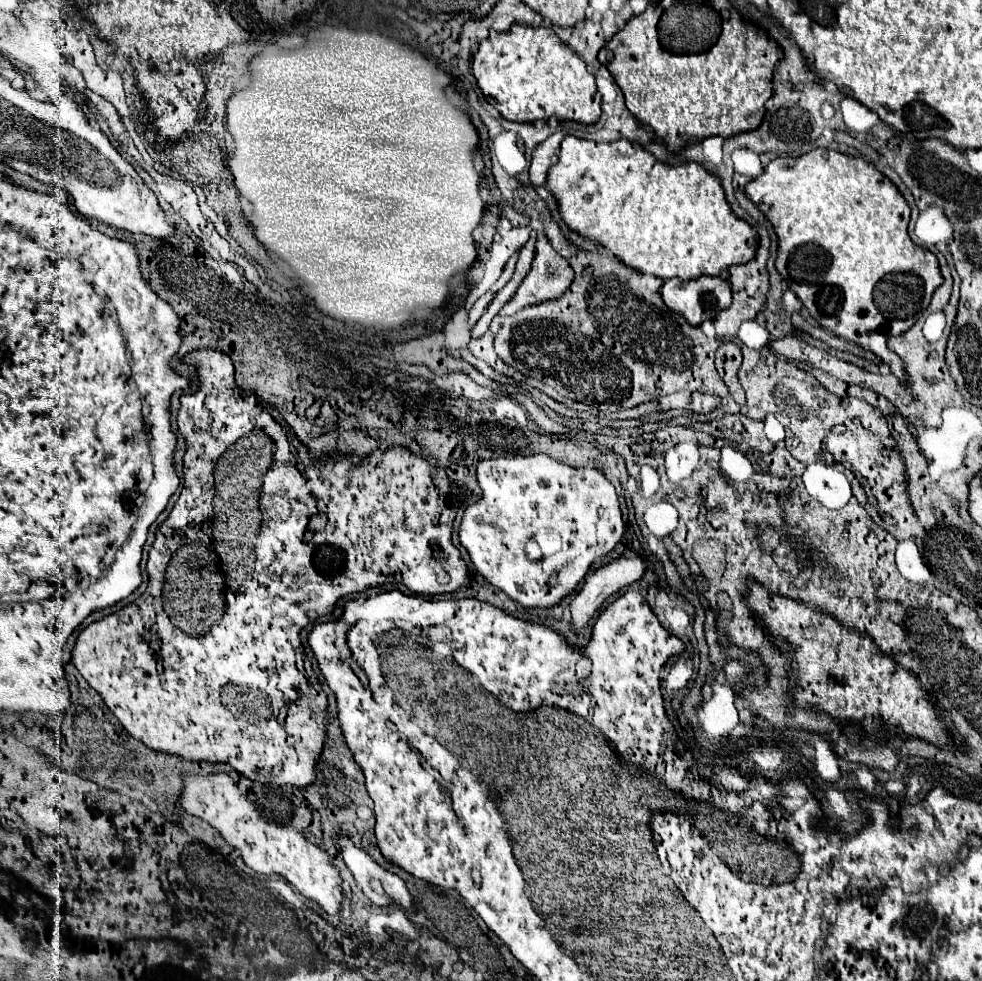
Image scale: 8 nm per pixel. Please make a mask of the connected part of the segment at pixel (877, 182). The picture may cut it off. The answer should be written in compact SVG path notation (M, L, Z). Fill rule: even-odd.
M815 148L799 158L775 158L767 164L767 168L763 170L761 176L757 176L755 180L751 180L745 186L745 194L749 196L749 200L759 208L759 212L773 224L773 230L777 234L777 260L775 260L775 268L777 272L783 276L783 280L787 282L789 290L793 290L797 294L797 298L801 300L801 304L809 310L809 314L817 320L817 324L833 334L837 334L843 340L849 340L853 344L859 344L865 350L875 352L885 364L895 360L895 354L887 348L887 338L889 336L899 336L903 332L907 332L915 322L915 314L919 316L927 306L929 300L933 296L933 292L941 286L941 272L939 272L939 262L935 258L935 254L931 254L929 250L915 246L907 234L907 226L909 226L909 204L905 202L905 198L899 194L899 190L895 188L895 184L885 178L879 170L875 170L871 164L867 164L863 158L853 158L853 156L845 156L841 152L829 150L829 148Z

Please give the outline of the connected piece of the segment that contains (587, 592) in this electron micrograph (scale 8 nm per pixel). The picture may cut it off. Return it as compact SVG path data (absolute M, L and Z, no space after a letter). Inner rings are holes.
M627 550L619 560L613 560L587 576L585 586L571 602L571 630L583 632L599 606L623 586L637 582L643 576L643 570L641 558Z

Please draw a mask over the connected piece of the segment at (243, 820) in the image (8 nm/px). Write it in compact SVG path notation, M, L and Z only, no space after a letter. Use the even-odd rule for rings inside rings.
M217 774L217 776L187 776L185 778L185 790L181 796L183 808L209 822L213 828L221 832L221 836L239 852L243 854L243 860L249 868L261 874L279 874L285 880L289 880L297 890L309 898L313 894L315 900L327 914L337 914L341 900L343 900L343 890L341 890L341 876L337 874L335 864L327 856L325 850L321 850L315 844L309 844L297 830L293 830L289 824L275 824L267 822L259 816L257 806L243 798L235 786L235 782L227 774ZM301 876L307 876L309 890L299 886Z

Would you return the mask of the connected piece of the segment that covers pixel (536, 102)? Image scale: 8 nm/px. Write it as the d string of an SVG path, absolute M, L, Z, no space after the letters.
M513 24L509 32L491 30L487 40L479 42L473 54L473 76L481 88L485 100L511 122L533 122L533 120L573 120L579 124L595 124L601 116L601 94L597 94L595 78L587 72L585 62L577 58L567 44L563 44L551 28L531 28Z

